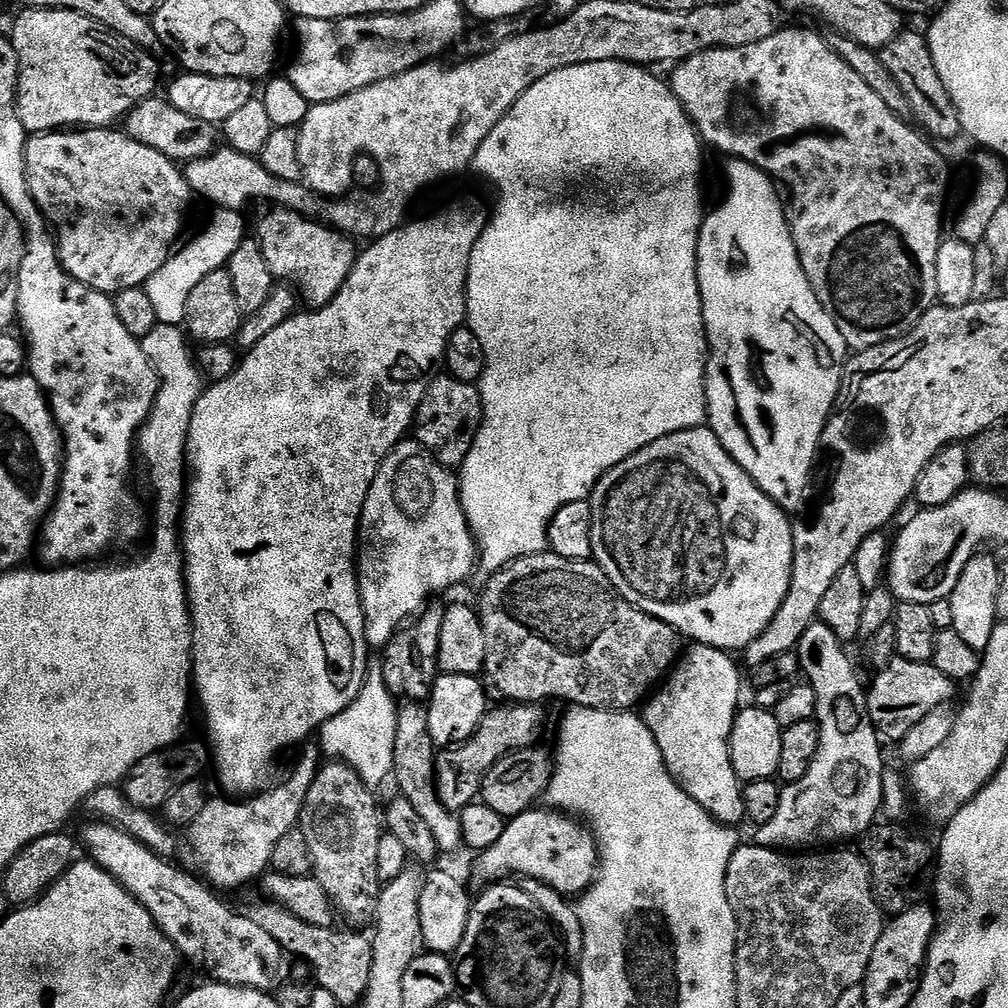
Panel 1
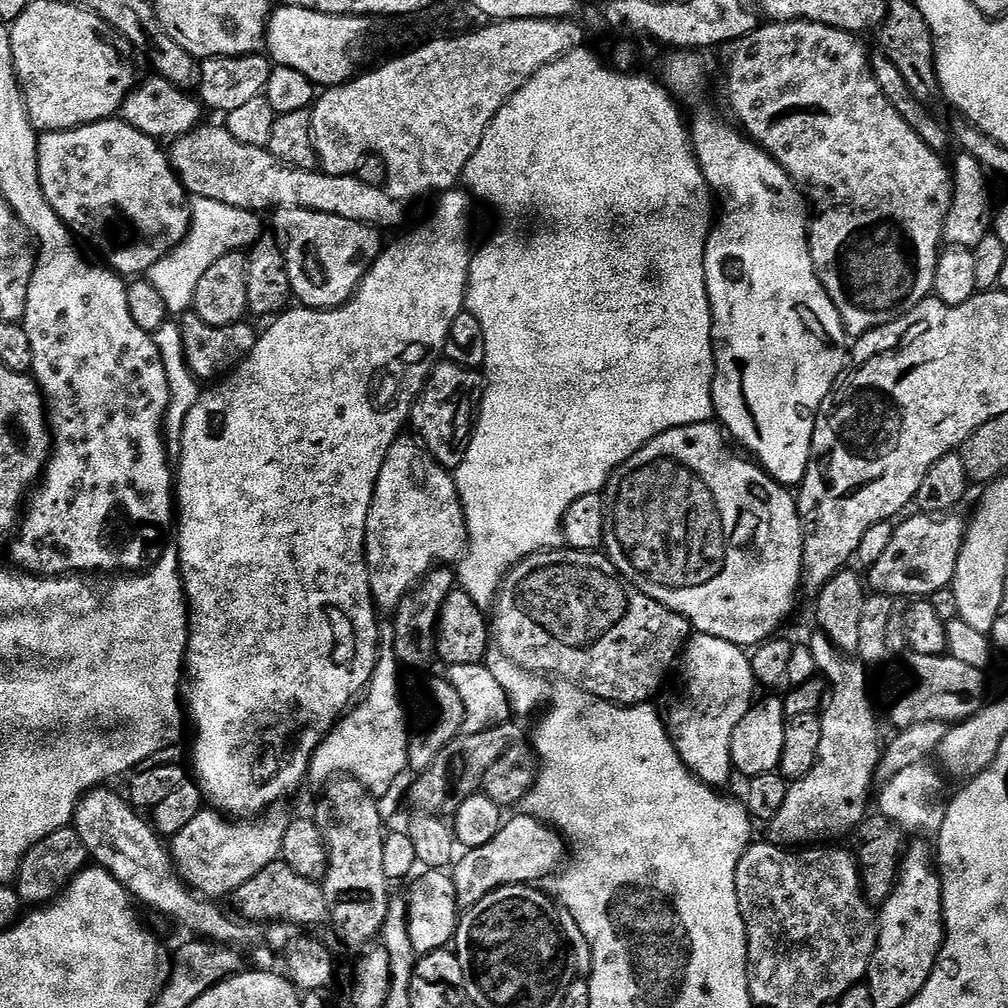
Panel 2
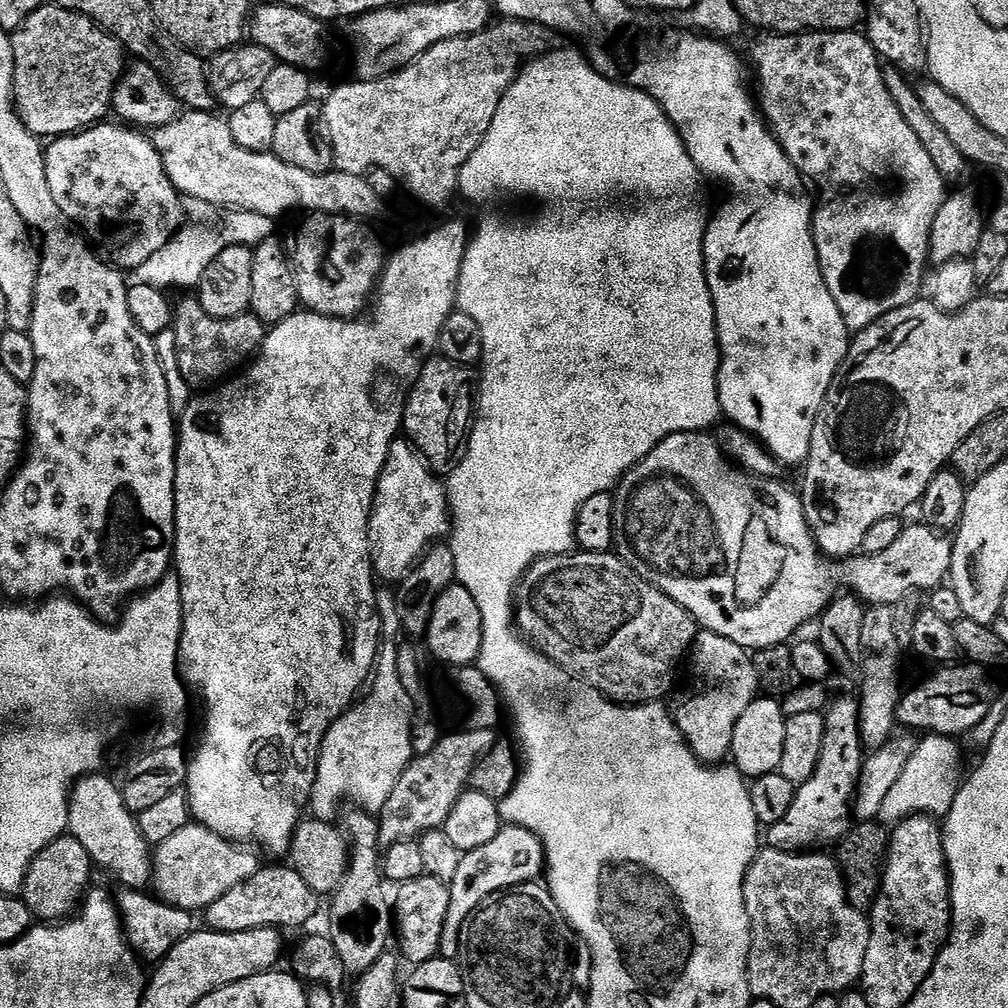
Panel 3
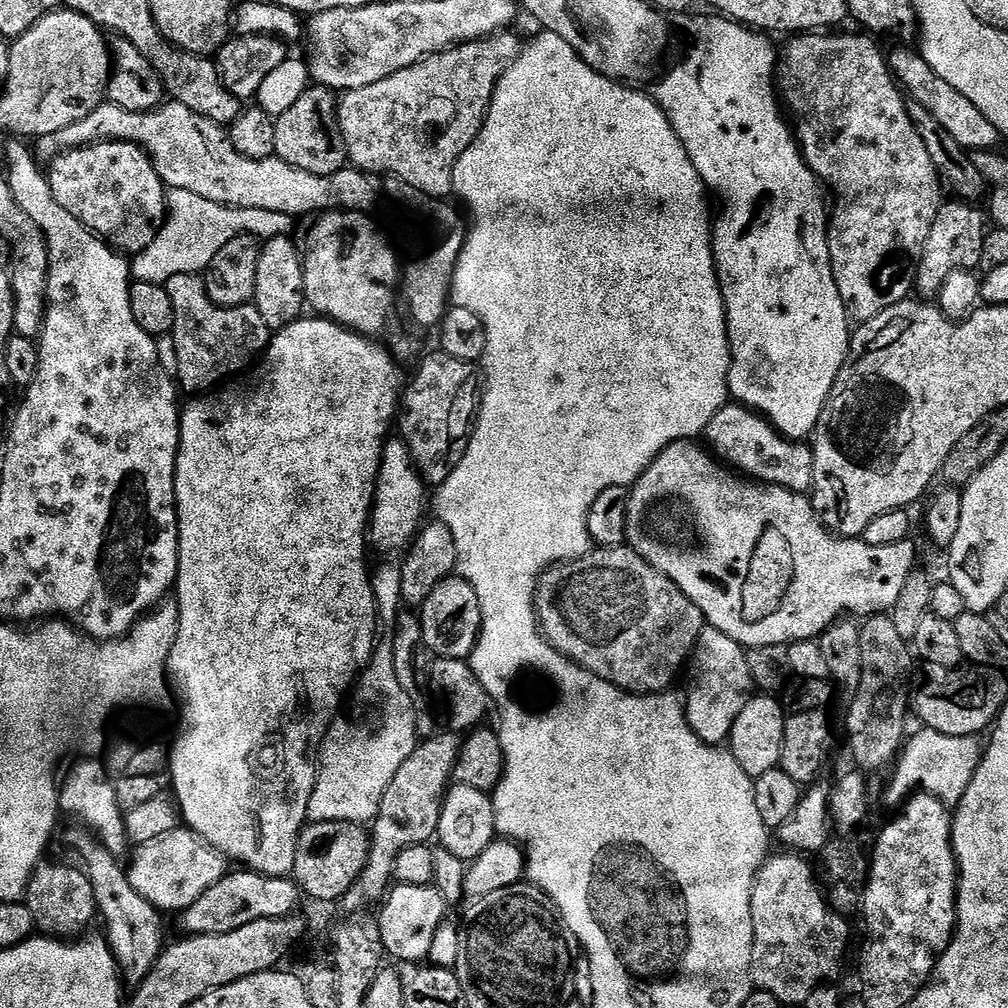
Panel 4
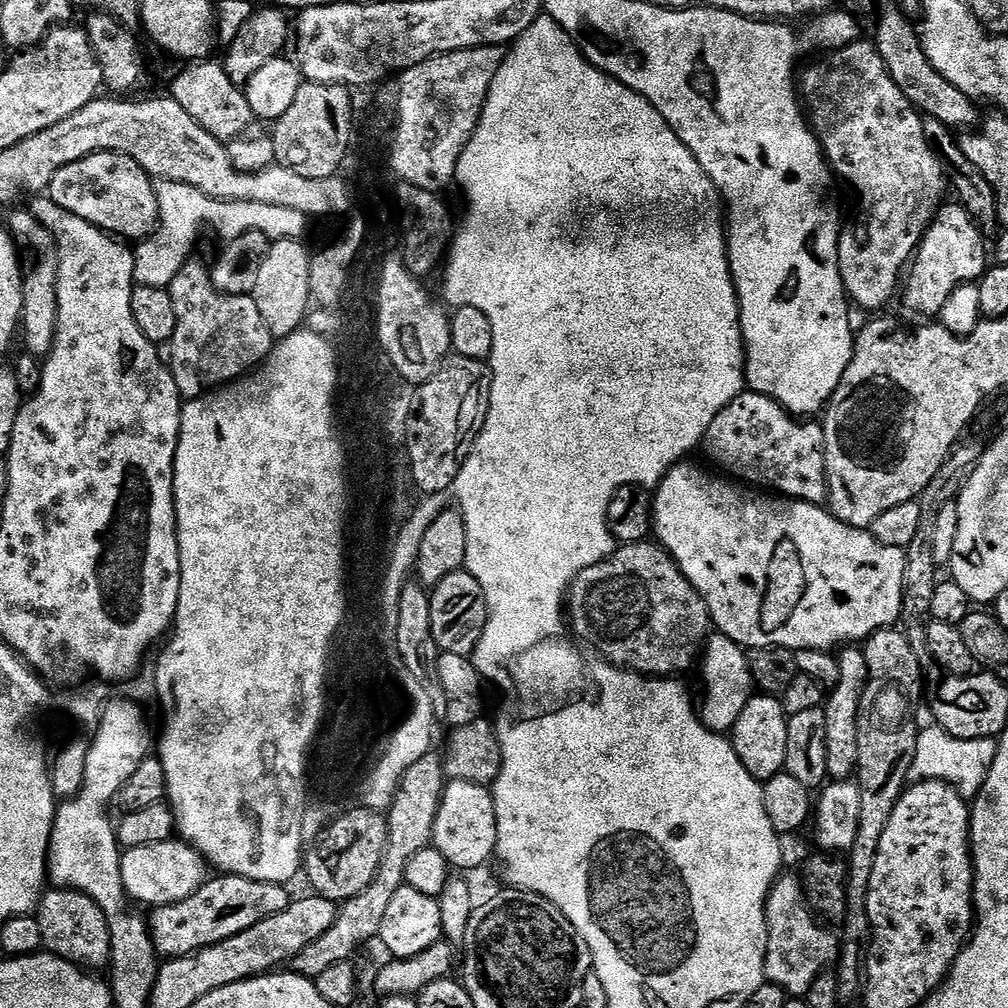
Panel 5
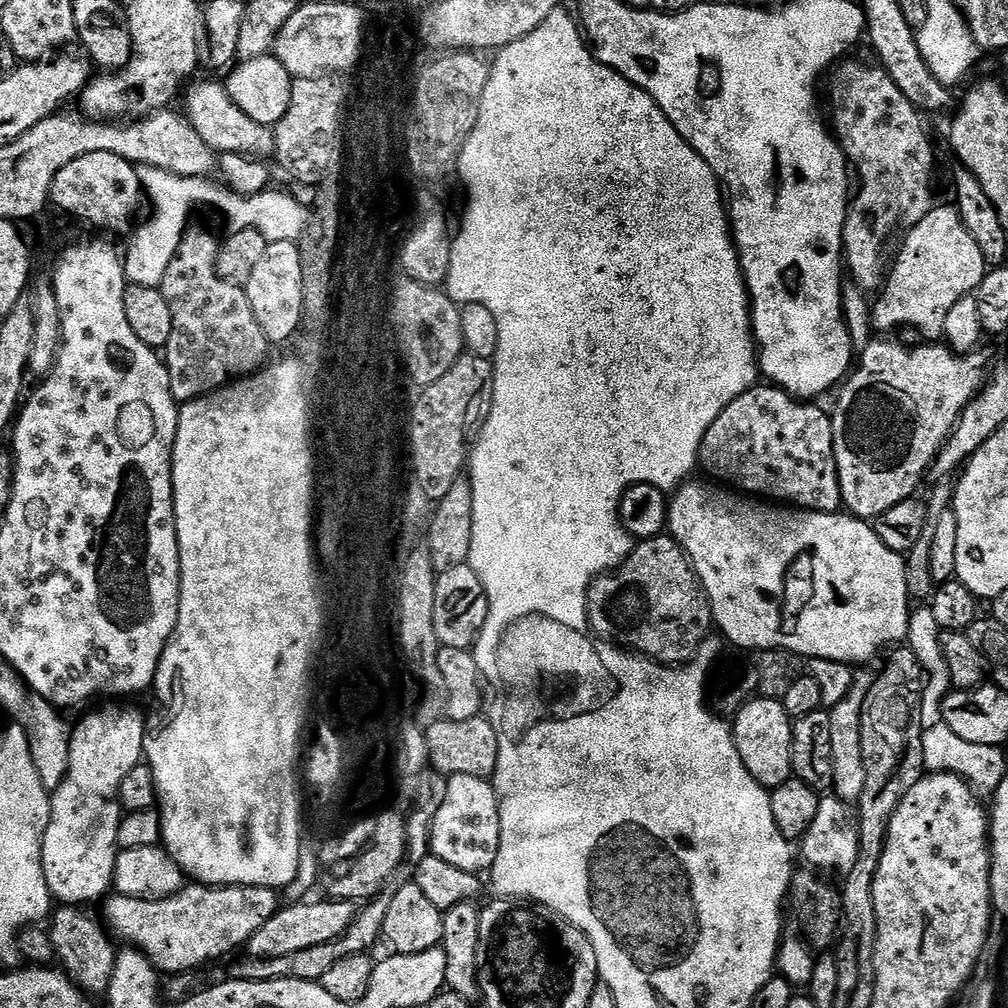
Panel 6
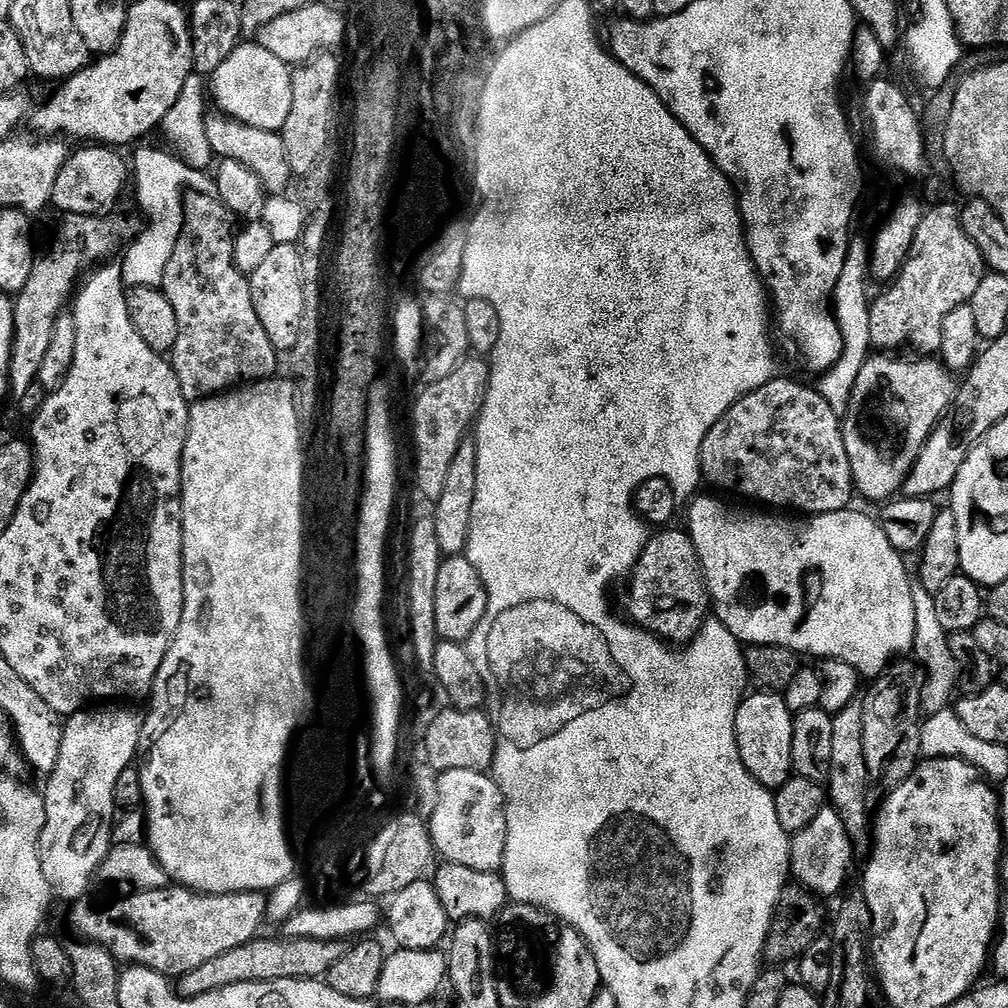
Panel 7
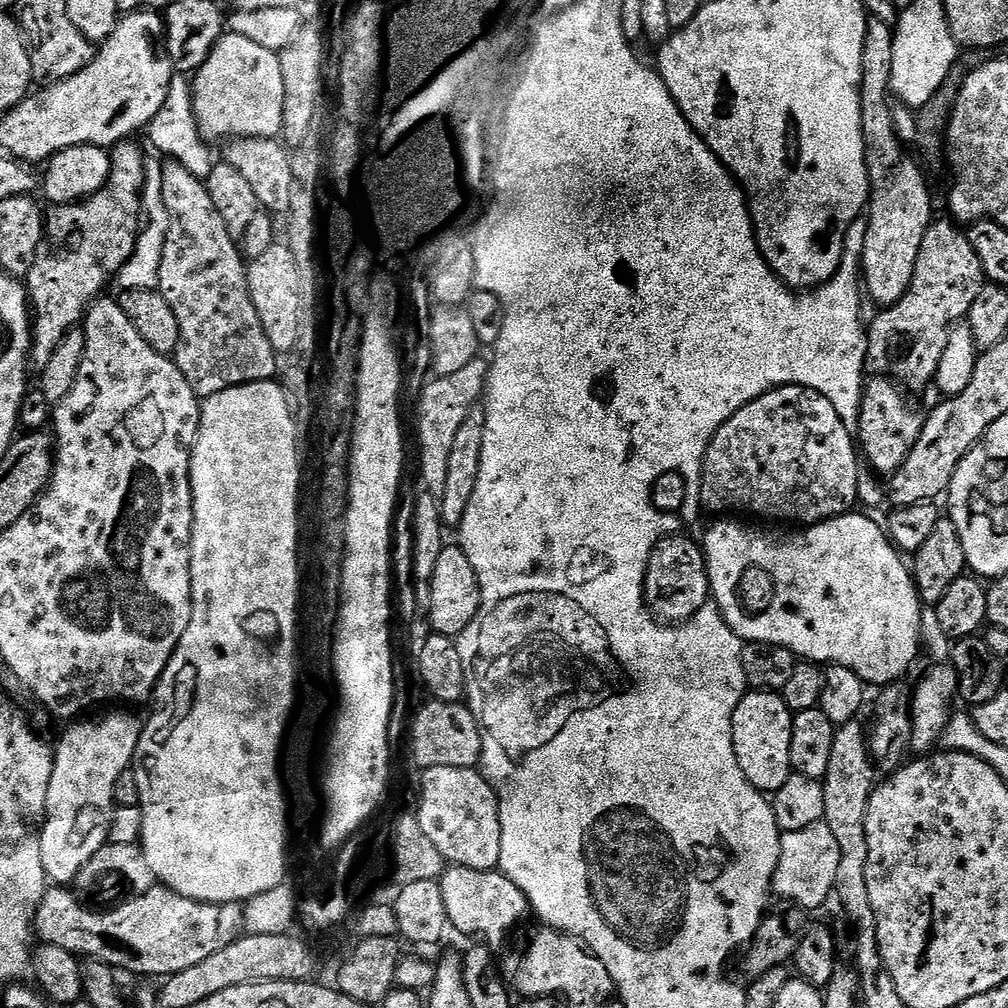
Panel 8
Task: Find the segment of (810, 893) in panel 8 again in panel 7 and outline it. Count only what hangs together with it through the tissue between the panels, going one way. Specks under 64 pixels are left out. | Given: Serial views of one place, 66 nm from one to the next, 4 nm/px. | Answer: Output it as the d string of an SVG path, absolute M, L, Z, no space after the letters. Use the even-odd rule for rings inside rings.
M831 806L824 807L818 814L818 818L814 818L814 822L810 822L810 826L806 826L806 830L797 832L791 837L791 842L791 875L794 880L805 884L805 886L800 886L817 897L829 898L828 896L836 895L839 897L845 891L844 883L847 882L848 871L852 868L854 849L852 839L846 834L846 826L836 813L836 809Z

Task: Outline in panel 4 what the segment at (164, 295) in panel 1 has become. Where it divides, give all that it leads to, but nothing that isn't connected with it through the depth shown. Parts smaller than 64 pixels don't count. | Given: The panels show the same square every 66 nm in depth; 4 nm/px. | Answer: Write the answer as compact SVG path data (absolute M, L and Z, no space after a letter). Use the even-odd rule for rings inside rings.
M171 189L167 193L168 215L159 234L131 261L133 277L142 282L167 285L170 278L178 274L203 273L214 262L214 254L235 236L249 235L267 242L275 236L287 236L293 230L293 217L278 214L278 210L250 210L249 208L229 208L227 204L210 202L190 194L190 190Z

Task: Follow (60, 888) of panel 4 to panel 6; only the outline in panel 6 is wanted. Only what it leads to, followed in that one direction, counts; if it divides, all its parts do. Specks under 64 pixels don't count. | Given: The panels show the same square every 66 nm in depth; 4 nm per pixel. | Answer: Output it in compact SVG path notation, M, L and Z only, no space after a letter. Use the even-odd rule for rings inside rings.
M60 906L51 913L50 925L47 929L52 943L55 959L60 960L59 967L72 979L72 983L89 997L107 993L110 978L114 978L117 945L107 927L99 919L96 920L80 906Z

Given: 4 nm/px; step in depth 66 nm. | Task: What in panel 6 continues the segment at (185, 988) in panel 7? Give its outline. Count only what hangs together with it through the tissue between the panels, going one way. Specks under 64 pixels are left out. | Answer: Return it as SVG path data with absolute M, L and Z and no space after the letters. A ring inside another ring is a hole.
M380 894L367 901L357 911L354 922L350 922L348 929L341 936L330 944L322 946L310 946L310 950L298 950L296 954L286 954L276 957L273 960L257 960L255 958L243 958L233 966L230 972L234 980L315 980L320 981L322 974L350 954L360 954L372 950L376 943L381 943L384 935L384 919L386 910L390 910L391 895Z

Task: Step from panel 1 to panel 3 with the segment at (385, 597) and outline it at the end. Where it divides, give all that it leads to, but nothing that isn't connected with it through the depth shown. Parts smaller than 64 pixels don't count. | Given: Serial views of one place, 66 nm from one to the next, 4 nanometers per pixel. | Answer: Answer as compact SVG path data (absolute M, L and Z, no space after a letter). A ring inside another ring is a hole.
M398 438L390 446L390 454L386 458L386 462L382 466L382 474L378 478L376 483L376 497L372 499L372 513L368 519L368 549L372 555L372 571L381 581L393 580L393 582L399 582L416 567L416 563L424 557L424 553L429 548L433 547L437 542L443 541L450 532L450 513L448 511L448 490L445 481L441 479L437 473L433 472L428 466L428 461L412 447L411 443L407 439Z

